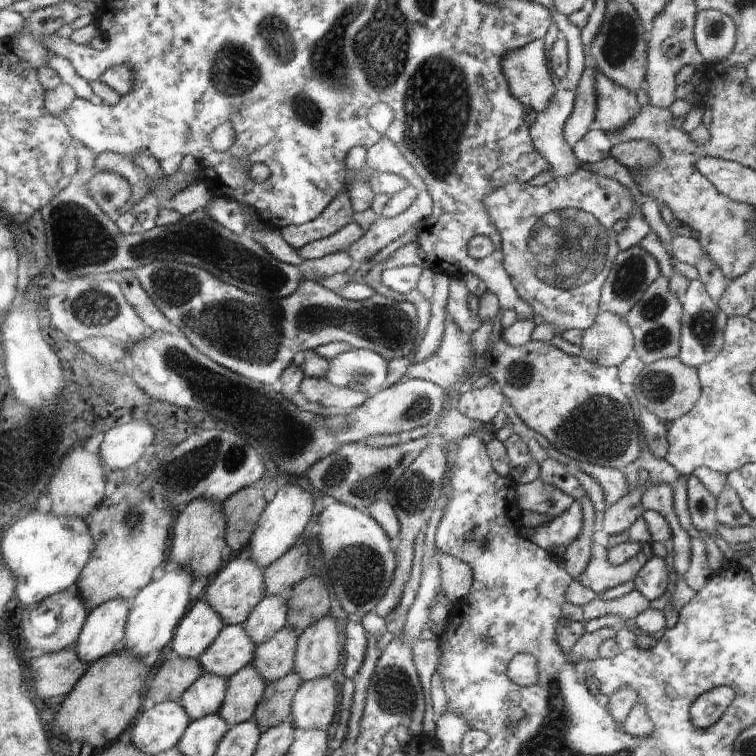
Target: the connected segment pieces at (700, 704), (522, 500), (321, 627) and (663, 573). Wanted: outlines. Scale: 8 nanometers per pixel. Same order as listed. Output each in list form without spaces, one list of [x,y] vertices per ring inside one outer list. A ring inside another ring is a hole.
[[[728,686],[717,687],[703,693],[690,706],[689,721],[695,728],[706,729],[713,726],[720,720],[734,698],[734,690]]]
[[[540,478],[529,484],[517,484],[517,502],[524,511],[541,513],[549,520],[563,514],[574,503],[568,494],[557,487],[544,483]]]
[[[326,616],[316,621],[298,636],[297,642],[292,671],[300,676],[300,686],[327,677],[340,666],[340,632],[332,618]]]
[[[654,555],[634,578],[635,590],[649,602],[660,600],[668,593],[671,569],[667,561]]]

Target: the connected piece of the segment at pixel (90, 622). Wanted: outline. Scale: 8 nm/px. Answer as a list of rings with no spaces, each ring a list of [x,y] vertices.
[[[112,599],[92,610],[76,645],[80,658],[94,664],[119,650],[127,640],[130,618],[131,604],[127,599]]]

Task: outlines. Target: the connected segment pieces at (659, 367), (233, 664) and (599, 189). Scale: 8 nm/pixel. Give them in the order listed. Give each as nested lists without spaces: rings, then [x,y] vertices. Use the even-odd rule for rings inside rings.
[[[676,357],[659,359],[646,365],[633,385],[636,400],[640,405],[666,425],[691,412],[702,395],[697,368],[684,365]]]
[[[228,625],[198,659],[204,674],[229,679],[252,664],[257,648],[243,625]]]
[[[587,164],[568,178],[555,178],[546,186],[510,183],[487,198],[488,213],[503,236],[505,268],[516,280],[519,296],[534,310],[535,325],[554,327],[555,335],[567,329],[586,331],[599,317],[603,285],[619,254],[618,235],[613,226],[631,216],[635,197],[618,180],[590,172]]]

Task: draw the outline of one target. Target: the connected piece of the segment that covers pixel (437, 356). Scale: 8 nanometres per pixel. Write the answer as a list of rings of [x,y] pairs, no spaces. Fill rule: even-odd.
[[[446,316],[444,335],[438,351],[423,362],[412,363],[404,378],[429,381],[447,391],[465,376],[472,358],[469,337],[460,333],[451,317]]]

